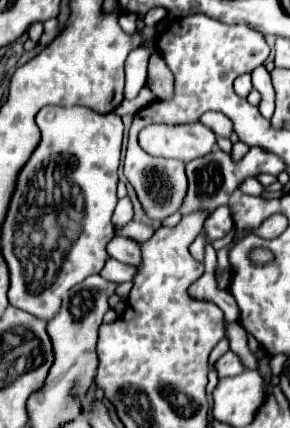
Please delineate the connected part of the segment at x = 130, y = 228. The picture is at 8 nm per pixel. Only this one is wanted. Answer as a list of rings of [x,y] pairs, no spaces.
[[[129,222],[125,228],[117,230],[117,236],[127,236],[131,240],[145,242],[147,238],[153,236],[153,228],[145,228],[145,224],[139,224],[139,222]]]

